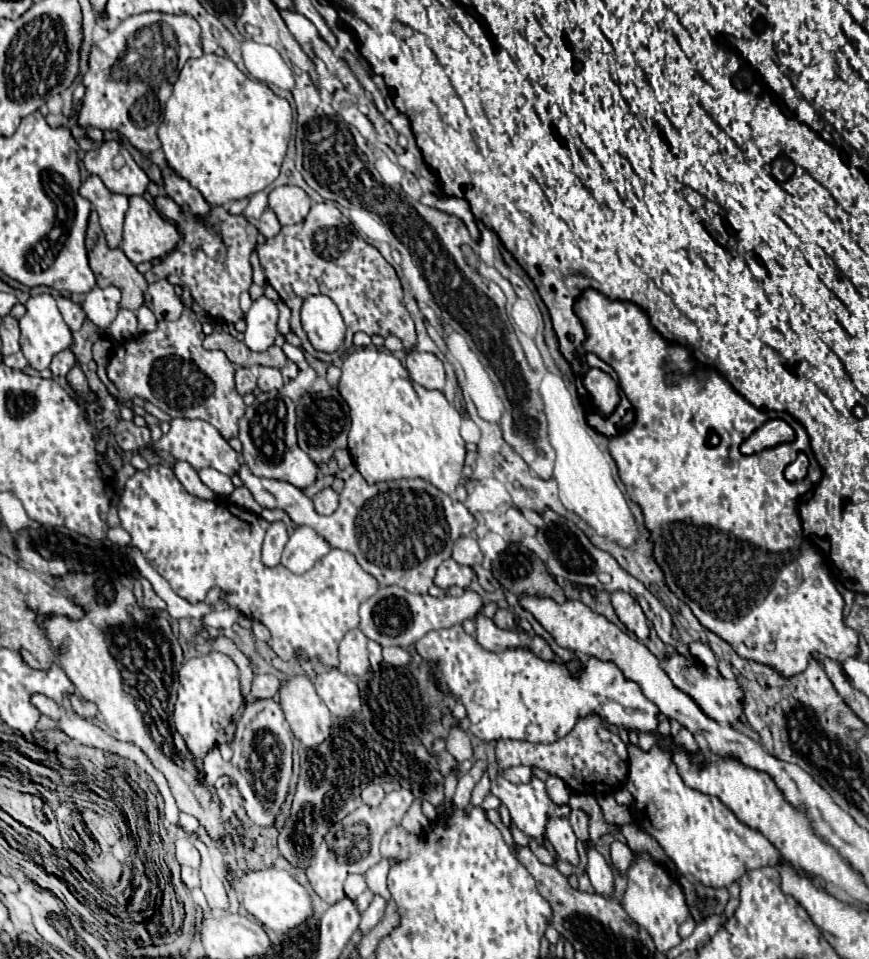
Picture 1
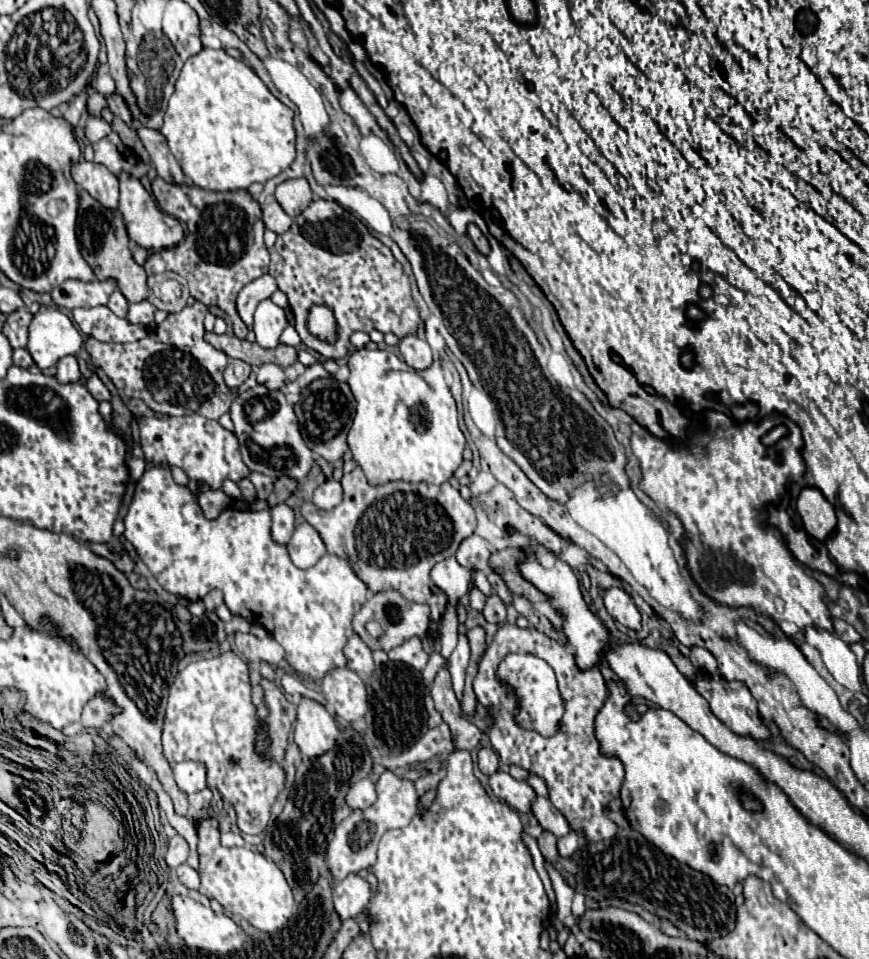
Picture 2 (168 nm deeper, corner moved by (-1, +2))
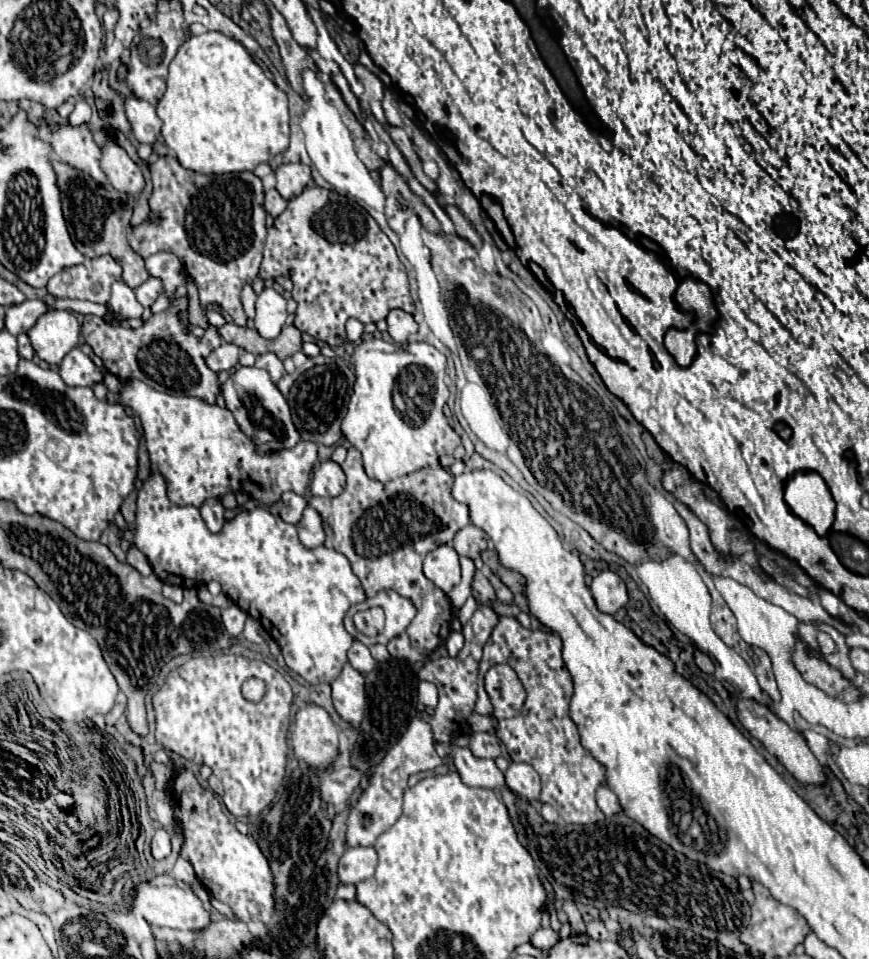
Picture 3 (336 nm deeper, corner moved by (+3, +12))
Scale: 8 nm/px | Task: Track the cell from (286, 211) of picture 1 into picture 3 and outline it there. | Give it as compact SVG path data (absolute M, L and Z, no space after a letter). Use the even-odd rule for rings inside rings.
M283 164L275 170L277 176L277 192L285 198L297 198L305 186L311 182L311 170L305 164Z

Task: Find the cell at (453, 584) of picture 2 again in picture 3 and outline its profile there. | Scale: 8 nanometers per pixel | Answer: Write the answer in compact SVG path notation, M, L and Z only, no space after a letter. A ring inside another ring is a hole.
M447 544L431 550L423 560L423 572L435 586L439 586L443 592L449 592L461 582L457 552Z

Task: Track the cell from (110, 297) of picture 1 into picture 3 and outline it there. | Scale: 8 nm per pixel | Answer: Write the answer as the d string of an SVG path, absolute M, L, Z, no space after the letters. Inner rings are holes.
M123 280L113 284L109 306L117 314L127 316L127 318L141 318L141 312L143 312L143 306L135 300L135 292Z

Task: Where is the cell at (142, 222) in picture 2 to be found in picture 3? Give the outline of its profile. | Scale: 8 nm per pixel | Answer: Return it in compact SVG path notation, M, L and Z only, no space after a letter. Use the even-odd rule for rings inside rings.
M111 140L111 144L107 144L107 148L103 148L101 168L107 174L113 188L119 192L125 192L129 196L137 196L145 188L141 168L113 140Z

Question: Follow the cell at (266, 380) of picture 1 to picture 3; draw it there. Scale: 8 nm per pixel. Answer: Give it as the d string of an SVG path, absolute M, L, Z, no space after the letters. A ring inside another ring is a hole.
M267 352L267 354L259 354L259 356L257 356L257 362L255 362L255 368L267 370L273 382L277 382L277 380L285 374L283 362L281 362L275 354L271 354L271 352Z

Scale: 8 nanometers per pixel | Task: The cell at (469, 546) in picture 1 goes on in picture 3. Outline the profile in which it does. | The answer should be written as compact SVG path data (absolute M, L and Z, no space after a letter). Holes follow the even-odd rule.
M469 524L465 528L461 528L455 538L453 538L453 548L459 556L467 556L467 558L479 558L481 550L487 548L487 536L481 528Z

